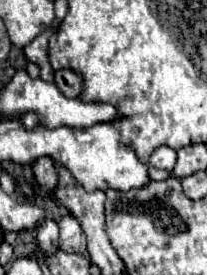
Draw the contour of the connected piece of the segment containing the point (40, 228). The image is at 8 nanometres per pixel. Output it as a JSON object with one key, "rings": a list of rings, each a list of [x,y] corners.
{"rings":[[[43,219],[37,225],[37,243],[45,253],[55,253],[59,245],[59,227],[53,219]]]}

